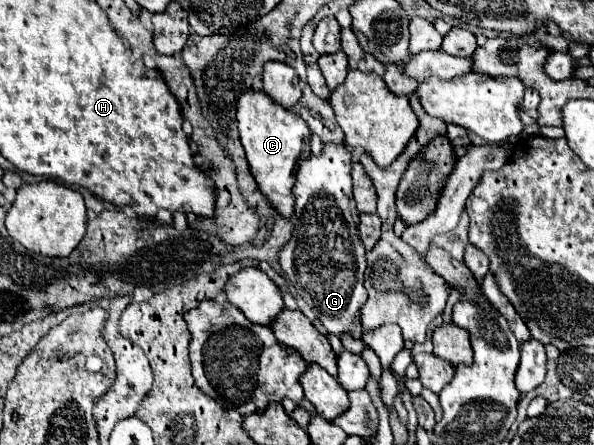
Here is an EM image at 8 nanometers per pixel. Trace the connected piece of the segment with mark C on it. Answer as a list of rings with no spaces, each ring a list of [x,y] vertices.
[[[250,89],[238,99],[238,129],[260,191],[270,199],[276,211],[280,211],[284,217],[290,217],[294,213],[292,189],[296,183],[298,159],[310,157],[310,127],[300,115],[284,109],[276,101],[270,101],[264,91]]]

